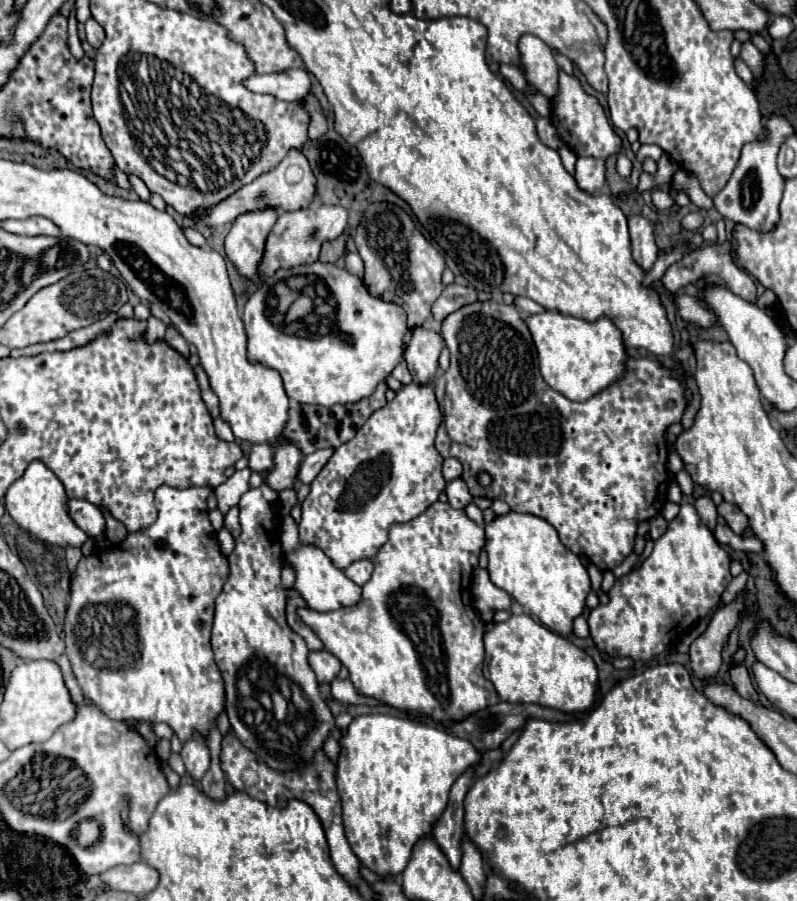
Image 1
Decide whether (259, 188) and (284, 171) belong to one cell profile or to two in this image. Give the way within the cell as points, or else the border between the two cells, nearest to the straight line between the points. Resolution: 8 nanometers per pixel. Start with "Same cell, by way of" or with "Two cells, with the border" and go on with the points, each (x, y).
Same cell, by way of (271, 176)

